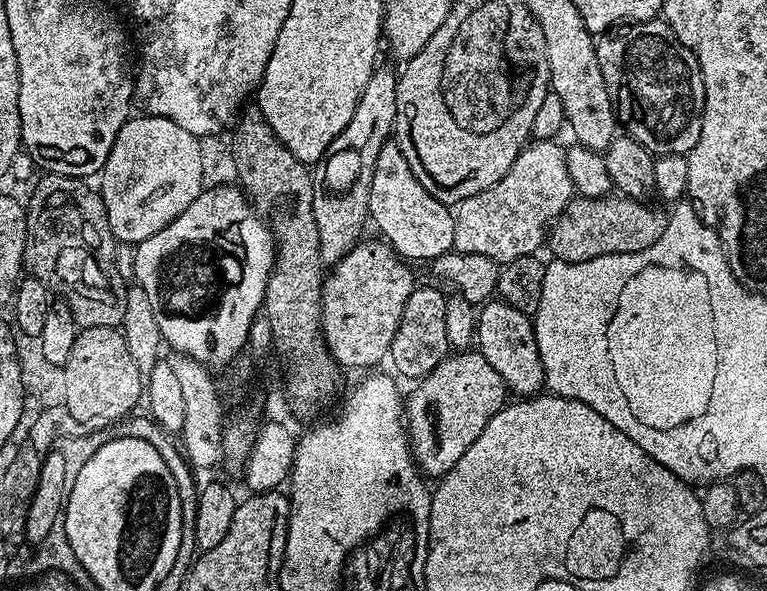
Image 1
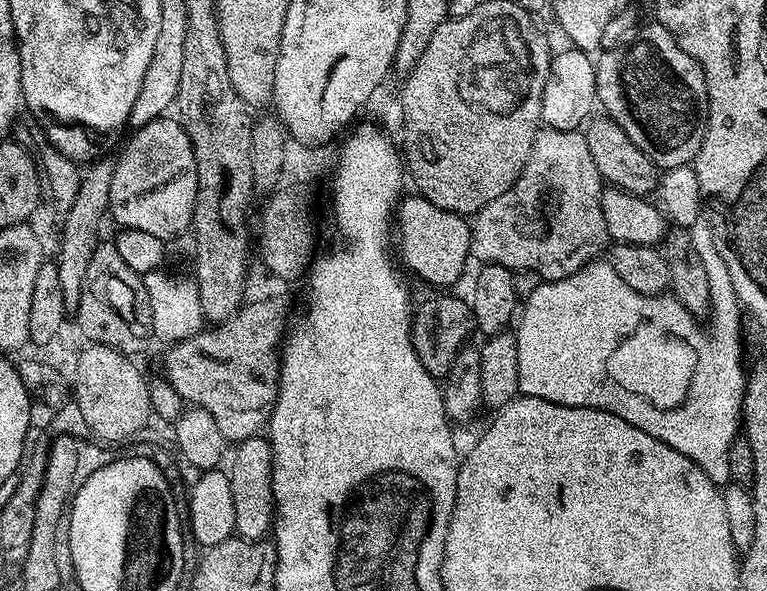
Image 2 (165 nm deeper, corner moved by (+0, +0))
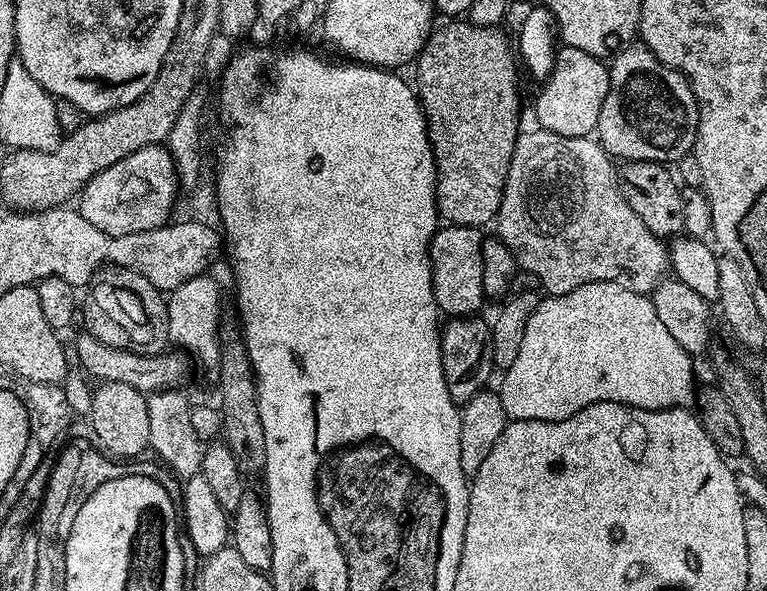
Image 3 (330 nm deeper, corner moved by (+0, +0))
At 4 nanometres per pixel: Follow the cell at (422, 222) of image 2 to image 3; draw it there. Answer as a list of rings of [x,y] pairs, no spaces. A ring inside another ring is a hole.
[[[461,224],[437,227],[428,253],[432,263],[432,285],[436,307],[445,317],[470,316],[479,313],[486,303],[482,286],[482,246],[485,237],[480,228],[467,228]]]

